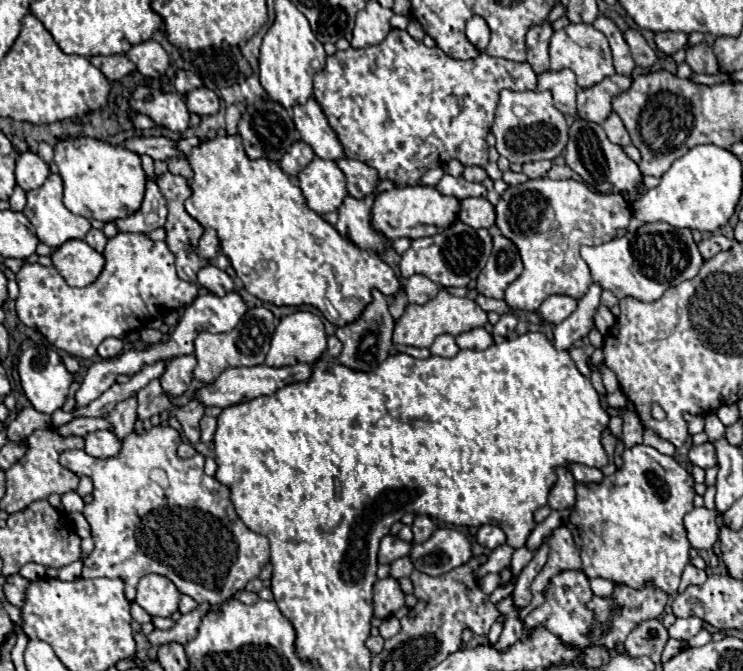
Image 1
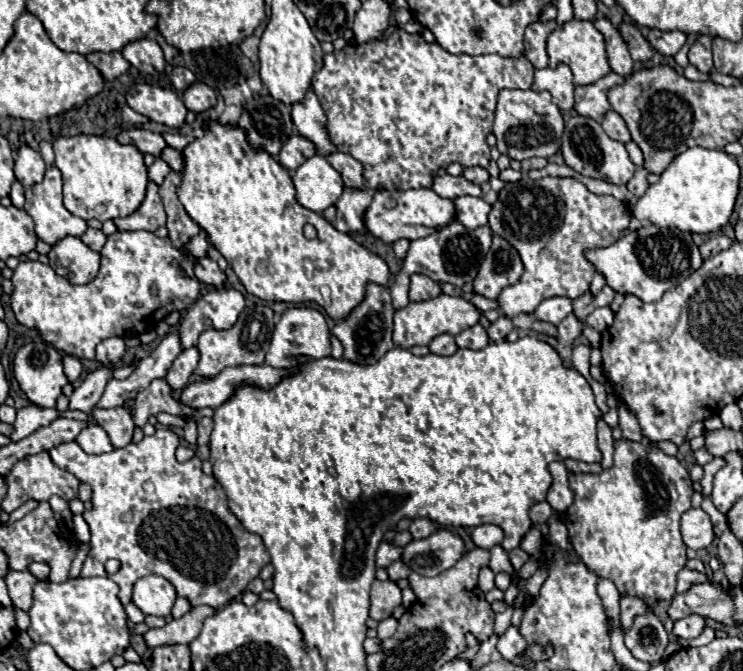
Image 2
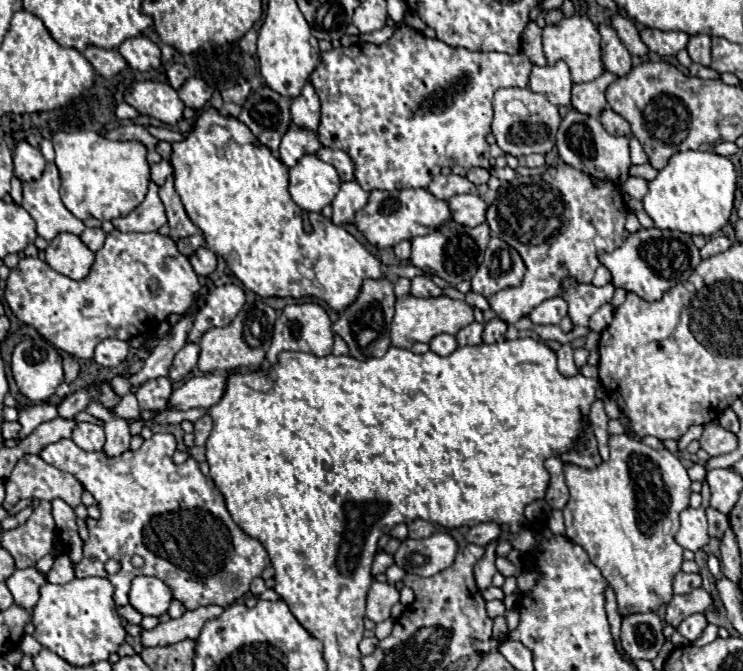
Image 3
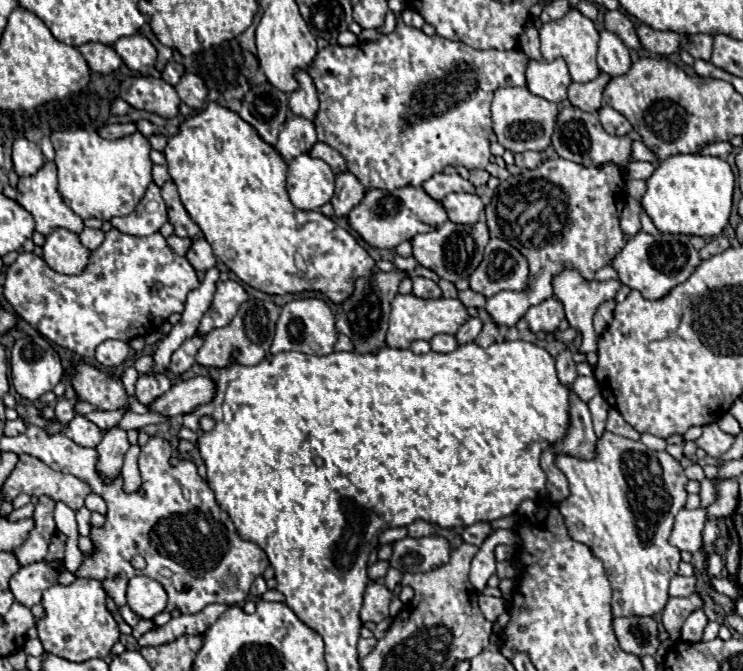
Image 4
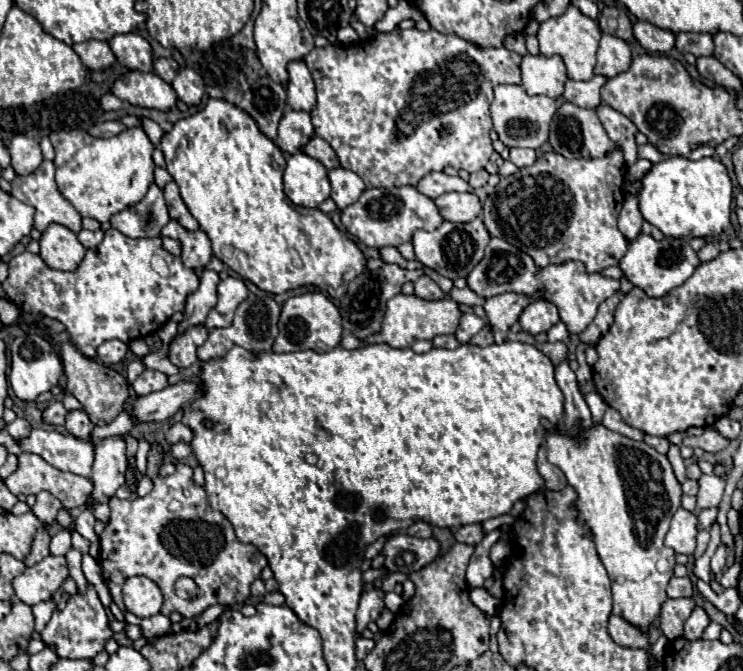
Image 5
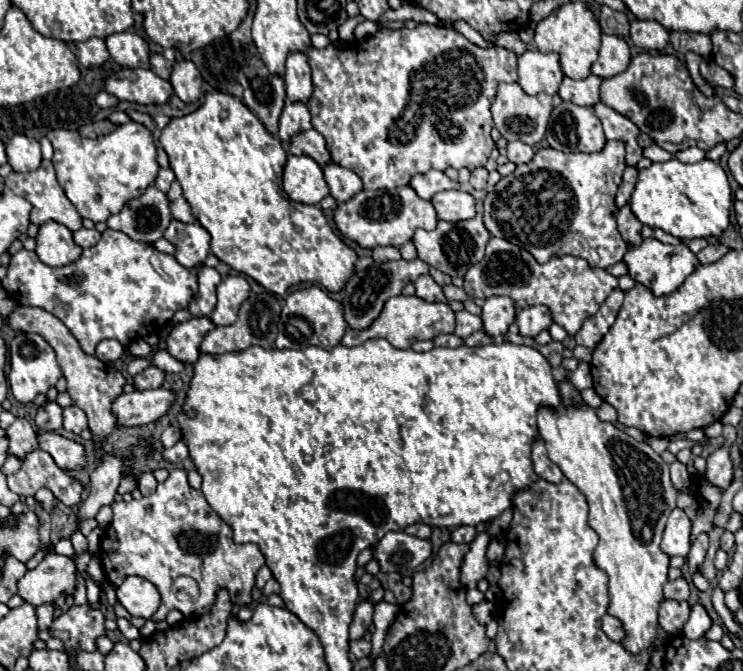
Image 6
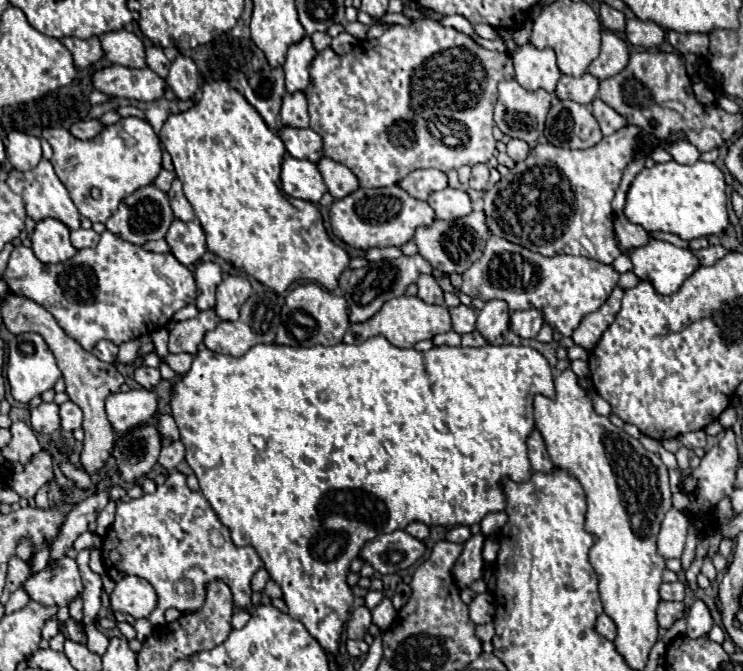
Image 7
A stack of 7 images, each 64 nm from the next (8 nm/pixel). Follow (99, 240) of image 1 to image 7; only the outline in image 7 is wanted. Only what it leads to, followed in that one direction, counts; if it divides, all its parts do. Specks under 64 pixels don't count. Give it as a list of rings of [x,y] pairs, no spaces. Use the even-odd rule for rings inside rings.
[[[78,228],[70,234],[70,240],[72,240],[72,246],[82,250],[82,248],[90,248],[92,244],[98,244],[100,236],[94,232],[94,230],[84,230],[84,228]]]

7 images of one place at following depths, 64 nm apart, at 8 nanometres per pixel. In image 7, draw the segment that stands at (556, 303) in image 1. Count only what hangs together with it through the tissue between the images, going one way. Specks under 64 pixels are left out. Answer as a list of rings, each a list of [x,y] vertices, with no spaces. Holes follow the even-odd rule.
[[[538,308],[532,310],[520,310],[512,312],[510,316],[510,328],[520,336],[520,338],[536,338],[540,328],[544,326],[544,314]]]

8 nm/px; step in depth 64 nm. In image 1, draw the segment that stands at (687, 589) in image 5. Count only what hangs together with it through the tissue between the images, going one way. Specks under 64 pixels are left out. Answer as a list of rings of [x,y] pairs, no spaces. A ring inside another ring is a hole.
[[[688,564],[682,572],[682,582],[680,582],[680,592],[684,592],[690,584],[704,584],[706,580],[706,572],[704,570],[698,570],[696,566]]]

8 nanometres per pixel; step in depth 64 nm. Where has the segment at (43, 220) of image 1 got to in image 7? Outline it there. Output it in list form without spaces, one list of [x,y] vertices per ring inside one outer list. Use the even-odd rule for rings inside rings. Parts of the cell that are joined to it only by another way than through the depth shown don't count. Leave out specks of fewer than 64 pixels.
[[[40,160],[40,164],[34,170],[28,172],[18,172],[18,170],[10,170],[6,184],[10,186],[12,192],[16,192],[18,196],[22,196],[22,200],[26,202],[26,214],[34,220],[40,222],[44,218],[56,218],[60,222],[64,222],[70,230],[80,228],[80,212],[76,210],[74,202],[68,196],[68,190],[64,188],[64,184],[58,180],[52,164],[48,160]]]

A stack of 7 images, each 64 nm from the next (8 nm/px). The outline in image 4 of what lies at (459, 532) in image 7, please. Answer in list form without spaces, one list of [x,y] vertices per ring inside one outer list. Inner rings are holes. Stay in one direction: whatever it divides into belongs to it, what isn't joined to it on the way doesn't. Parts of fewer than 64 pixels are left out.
[[[478,522],[478,524],[468,526],[468,528],[462,532],[462,540],[468,542],[468,544],[480,546],[490,534],[492,534],[492,526],[490,526],[488,522]]]

